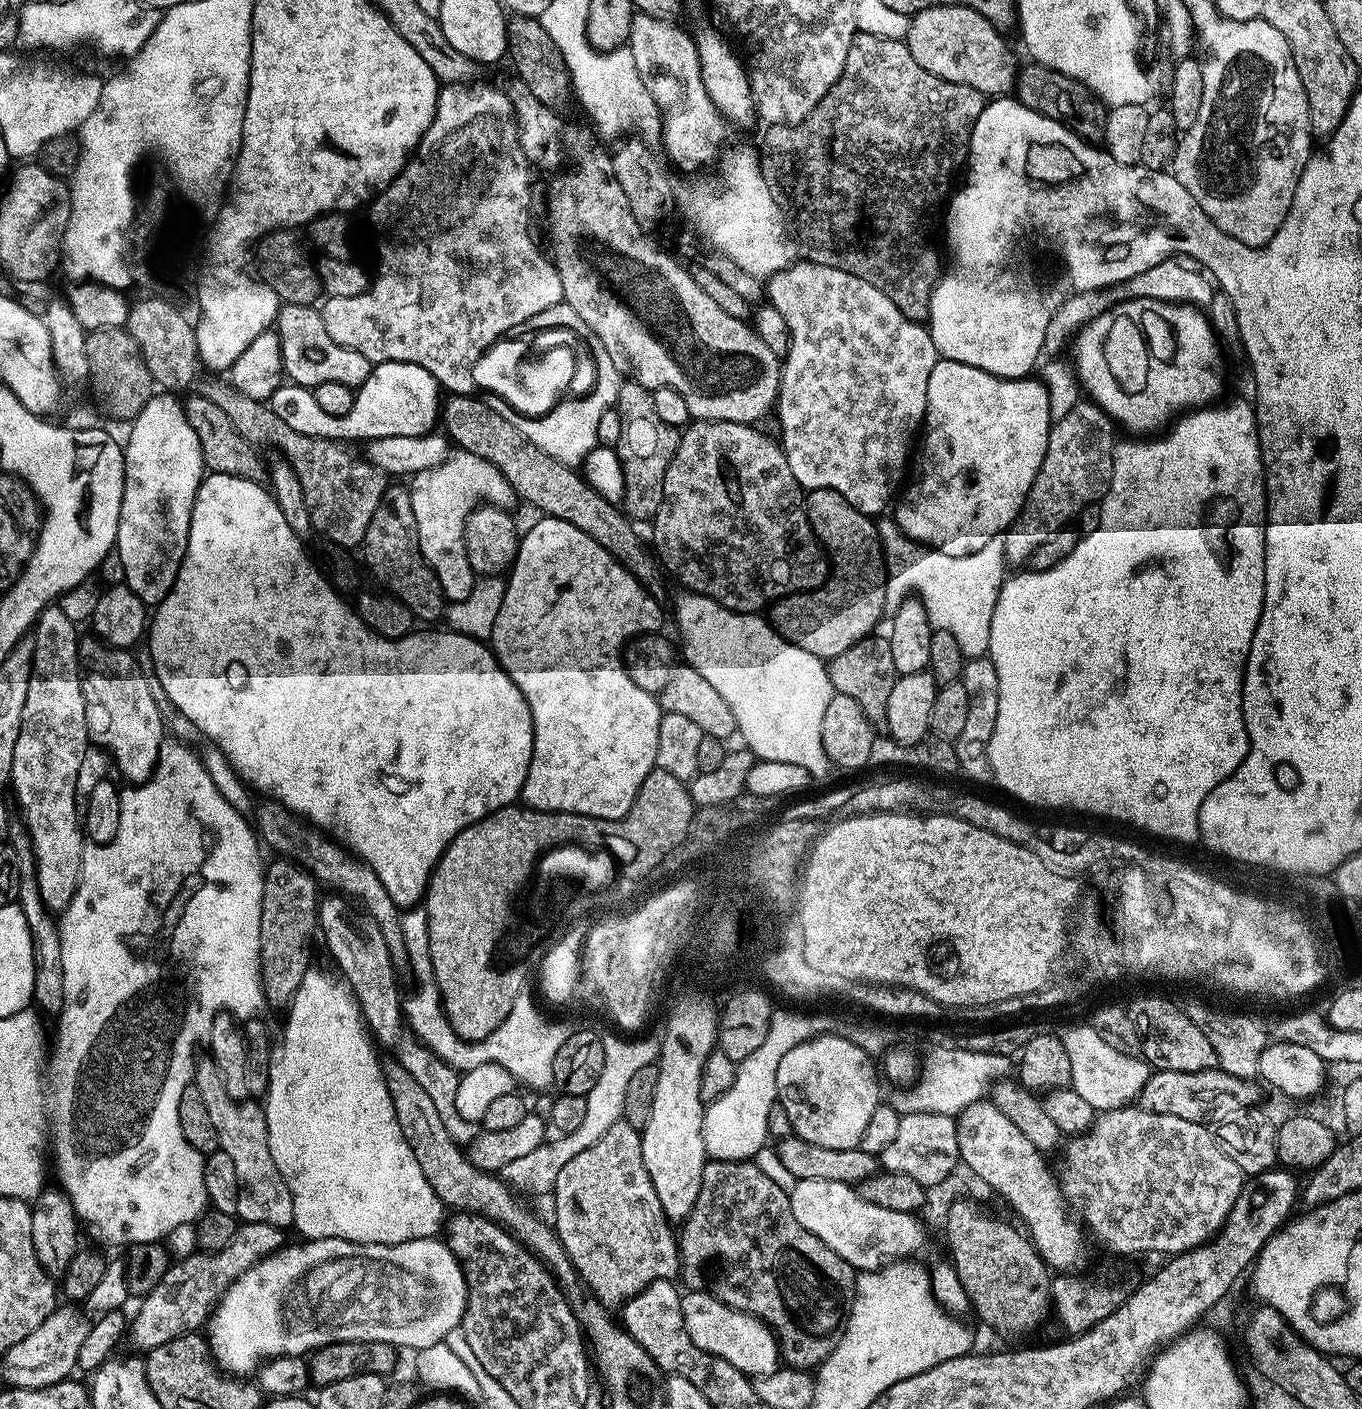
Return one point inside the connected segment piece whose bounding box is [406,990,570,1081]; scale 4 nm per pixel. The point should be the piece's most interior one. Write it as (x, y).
(527, 1028)

